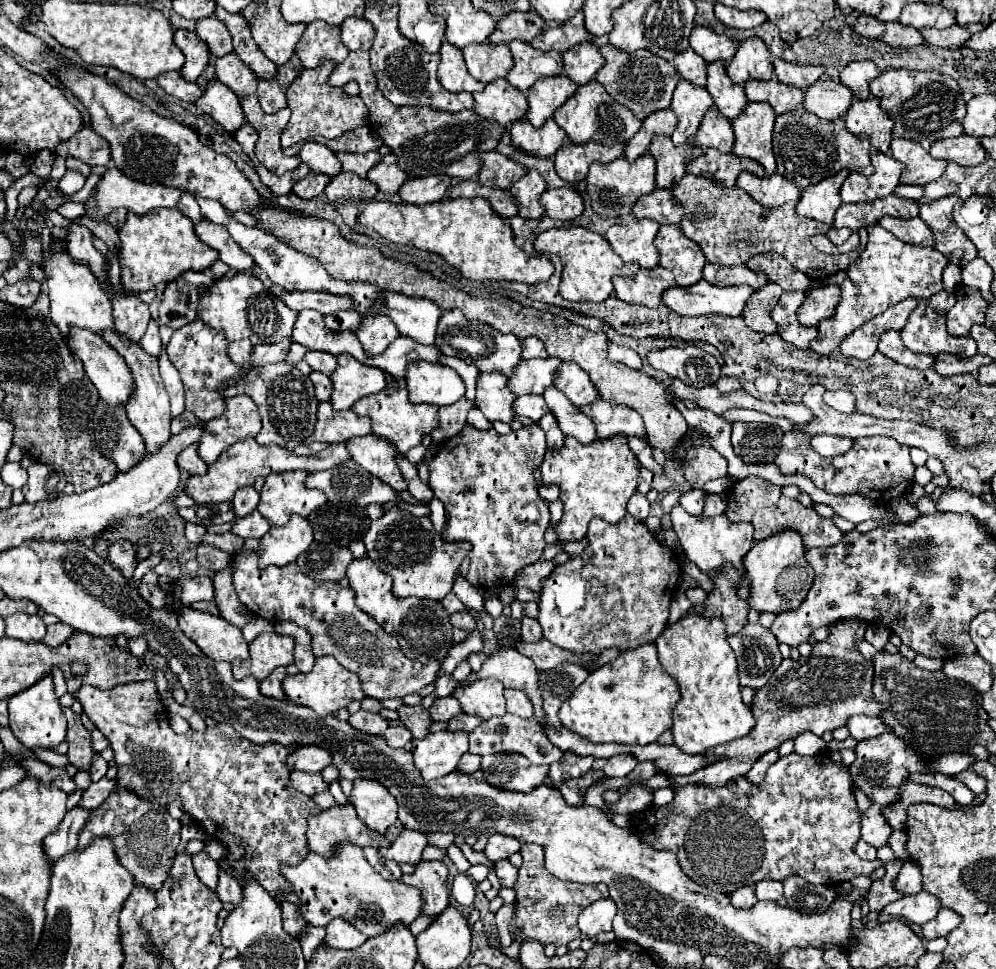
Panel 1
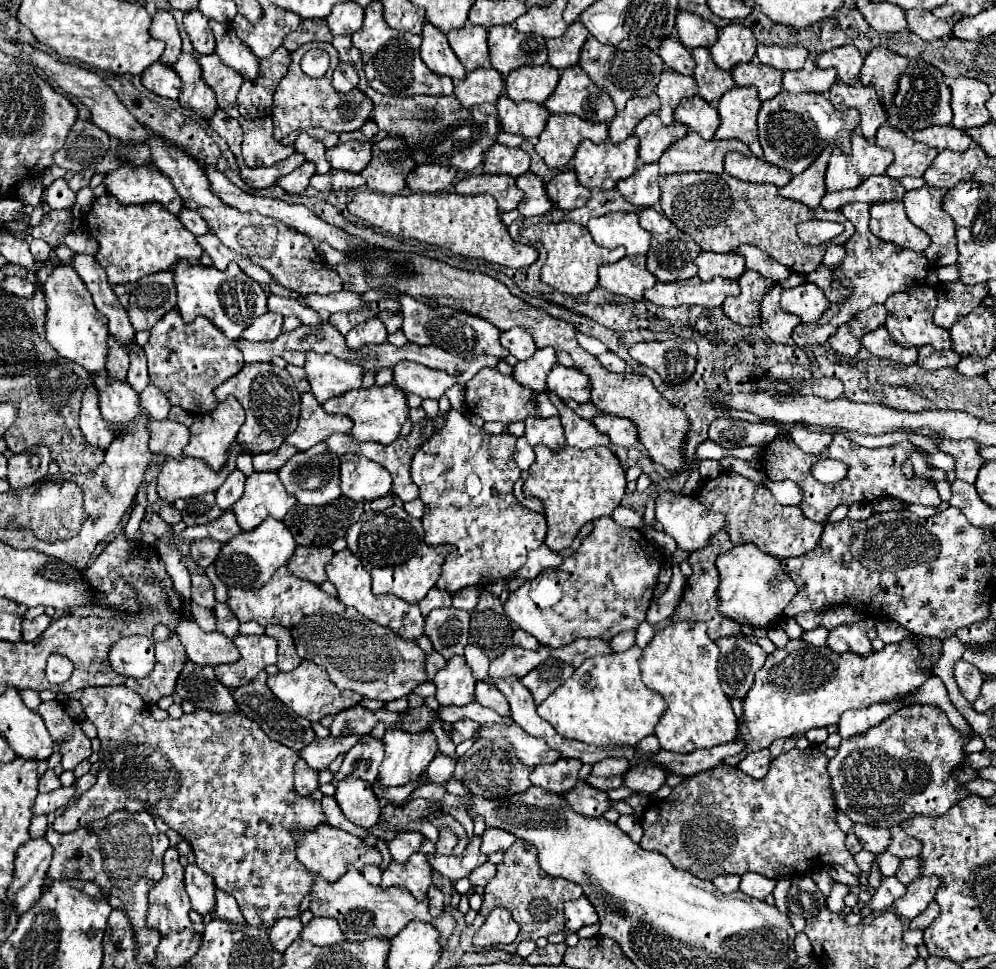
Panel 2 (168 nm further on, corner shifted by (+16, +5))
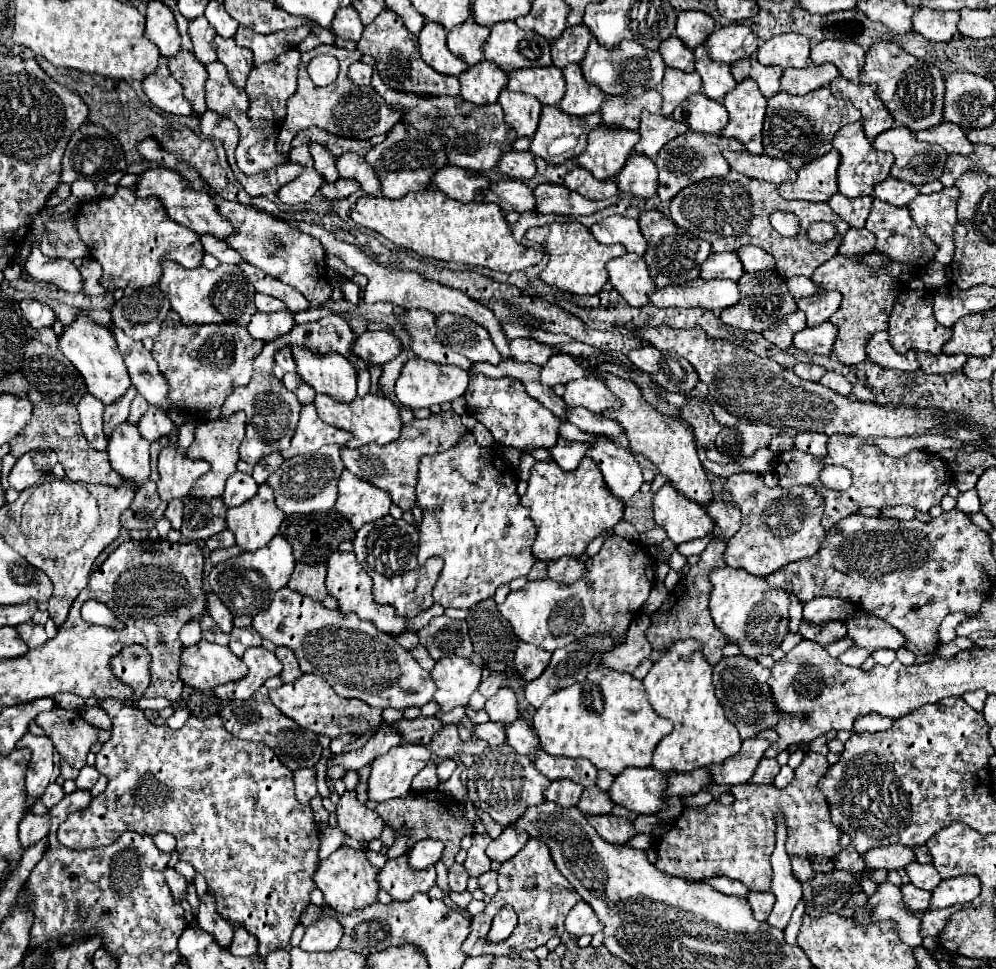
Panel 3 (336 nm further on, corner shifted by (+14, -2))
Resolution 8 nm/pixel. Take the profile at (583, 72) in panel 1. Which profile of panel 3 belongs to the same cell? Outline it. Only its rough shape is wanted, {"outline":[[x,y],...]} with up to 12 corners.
{"outline":[[584,24],[568,26],[552,42],[552,64],[582,62],[592,40]]}

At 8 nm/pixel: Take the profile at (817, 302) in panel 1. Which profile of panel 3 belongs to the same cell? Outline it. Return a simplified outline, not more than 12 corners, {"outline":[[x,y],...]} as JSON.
{"outline":[[820,290],[800,298],[806,324],[826,322],[840,306],[842,294]]}

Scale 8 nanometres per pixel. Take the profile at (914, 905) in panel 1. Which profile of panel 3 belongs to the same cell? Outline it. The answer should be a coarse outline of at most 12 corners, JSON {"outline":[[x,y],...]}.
{"outline":[[976,876],[948,878],[932,890],[930,910],[972,902]]}

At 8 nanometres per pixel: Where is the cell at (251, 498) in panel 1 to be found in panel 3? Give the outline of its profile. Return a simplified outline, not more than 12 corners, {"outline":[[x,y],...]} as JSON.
{"outline":[[234,472],[222,500],[228,508],[240,506],[258,492],[250,474]]}

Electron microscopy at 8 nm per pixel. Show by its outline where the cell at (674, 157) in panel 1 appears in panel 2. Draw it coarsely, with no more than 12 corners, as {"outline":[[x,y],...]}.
{"outline":[[658,115],[644,117],[634,135],[640,161],[660,155],[688,133],[680,123],[664,127]]}

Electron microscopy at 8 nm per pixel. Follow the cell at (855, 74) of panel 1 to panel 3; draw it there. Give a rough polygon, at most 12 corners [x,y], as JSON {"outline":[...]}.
{"outline":[[824,40],[812,48],[814,64],[834,64],[858,82],[864,50],[856,42]]}

